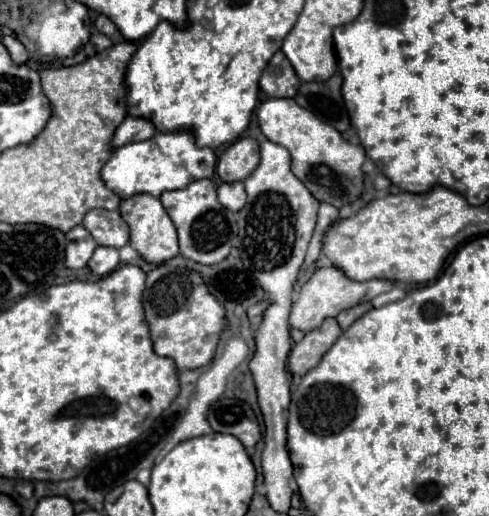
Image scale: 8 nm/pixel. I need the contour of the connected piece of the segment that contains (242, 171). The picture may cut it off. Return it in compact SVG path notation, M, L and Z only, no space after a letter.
M240 138L228 146L216 164L216 174L222 182L242 182L260 162L258 142L254 138Z

